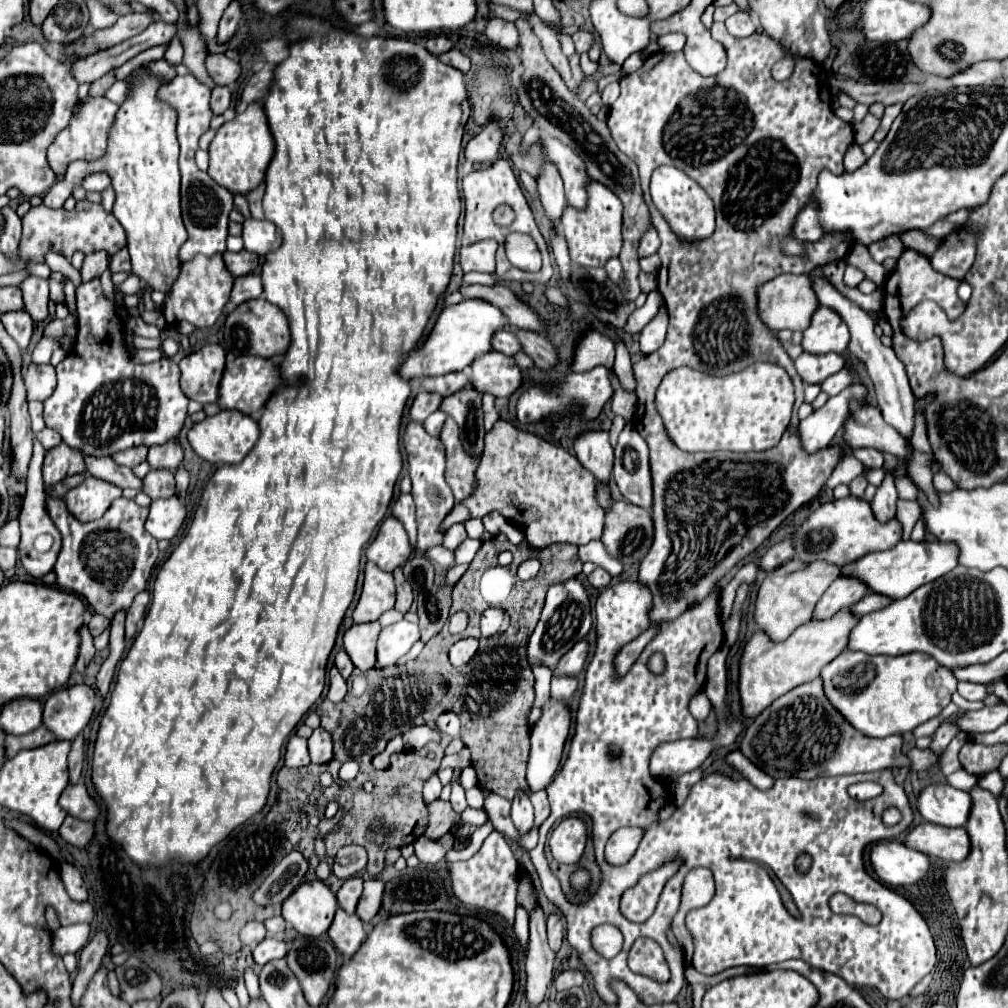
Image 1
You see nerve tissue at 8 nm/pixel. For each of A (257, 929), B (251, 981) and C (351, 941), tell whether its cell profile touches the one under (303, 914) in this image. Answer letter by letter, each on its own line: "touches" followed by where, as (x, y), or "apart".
A: apart
B: apart
C: touches (331, 922)

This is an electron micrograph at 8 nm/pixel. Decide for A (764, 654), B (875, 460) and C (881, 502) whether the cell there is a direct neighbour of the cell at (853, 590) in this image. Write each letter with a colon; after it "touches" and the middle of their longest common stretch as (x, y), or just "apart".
A: touches (832, 615)
B: apart
C: apart

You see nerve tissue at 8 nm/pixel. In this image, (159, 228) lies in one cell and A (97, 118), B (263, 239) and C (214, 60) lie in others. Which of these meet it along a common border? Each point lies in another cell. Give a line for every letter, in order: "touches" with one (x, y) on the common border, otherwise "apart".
A: touches (105, 148)
B: apart
C: apart

